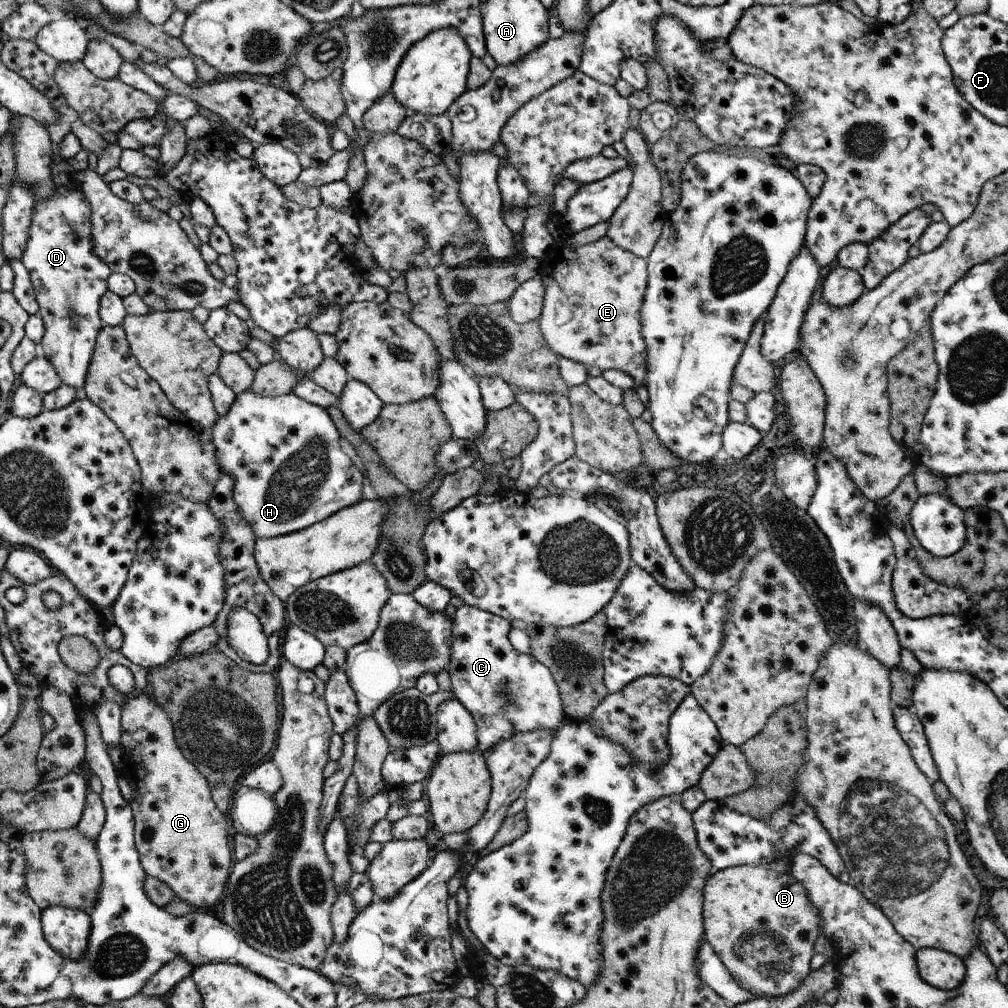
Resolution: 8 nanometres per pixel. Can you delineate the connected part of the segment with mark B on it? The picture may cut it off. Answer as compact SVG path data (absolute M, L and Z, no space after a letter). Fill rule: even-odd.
M766 865L735 866L710 874L703 888L703 927L704 938L712 945L714 952L721 958L732 978L754 996L767 999L784 997L800 988L804 979L811 972L809 964L811 963L811 958L815 955L814 942L822 935L817 910L809 902L804 885L798 882L791 874L788 874L788 872L779 873Z

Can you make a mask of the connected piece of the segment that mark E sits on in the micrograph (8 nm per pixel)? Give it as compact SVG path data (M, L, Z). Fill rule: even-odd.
M606 235L593 243L583 246L576 245L575 248L566 249L564 245L558 245L555 241L551 248L548 250L549 257L555 257L564 253L565 256L560 258L555 263L552 263L550 259L540 260L539 276L543 281L543 285L546 287L546 292L543 296L543 310L540 316L537 318L539 326L542 328L544 338L547 341L547 345L560 357L566 357L577 363L582 363L586 368L596 366L600 370L605 371L608 369L616 369L628 373L634 380L636 380L636 386L645 386L644 376L646 376L647 368L647 344L643 339L642 325L641 325L641 308L645 299L645 292L647 287L647 261L642 257L634 254L632 251L624 250L618 246L615 242L612 242L611 238Z

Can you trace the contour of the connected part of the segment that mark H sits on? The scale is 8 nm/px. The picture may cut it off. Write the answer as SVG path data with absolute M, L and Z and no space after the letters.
M248 390L235 398L224 416L210 428L216 447L216 458L222 475L234 479L235 506L249 523L258 539L269 539L295 533L331 517L339 510L362 501L362 470L350 468L352 460L340 448L340 434L325 408L288 393L268 397Z

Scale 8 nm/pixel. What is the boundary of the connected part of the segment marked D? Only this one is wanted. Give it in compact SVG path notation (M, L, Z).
M76 184L57 187L54 197L33 206L29 239L21 256L24 266L32 274L35 293L38 295L39 310L45 331L40 344L40 353L59 371L63 384L73 386L84 396L84 381L98 343L100 329L104 322L99 314L102 296L106 293L108 280L112 274L111 267L96 254L94 235L91 233L91 203Z

